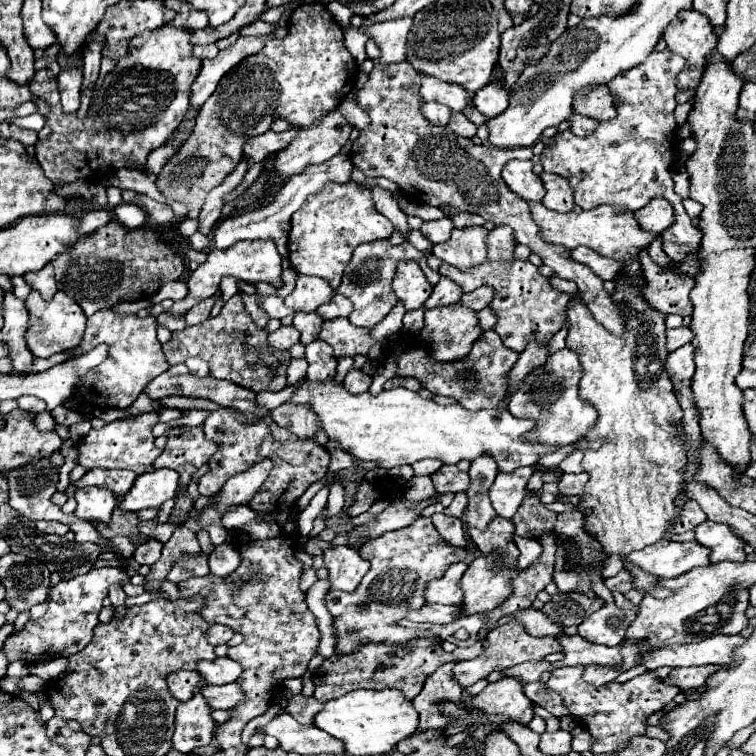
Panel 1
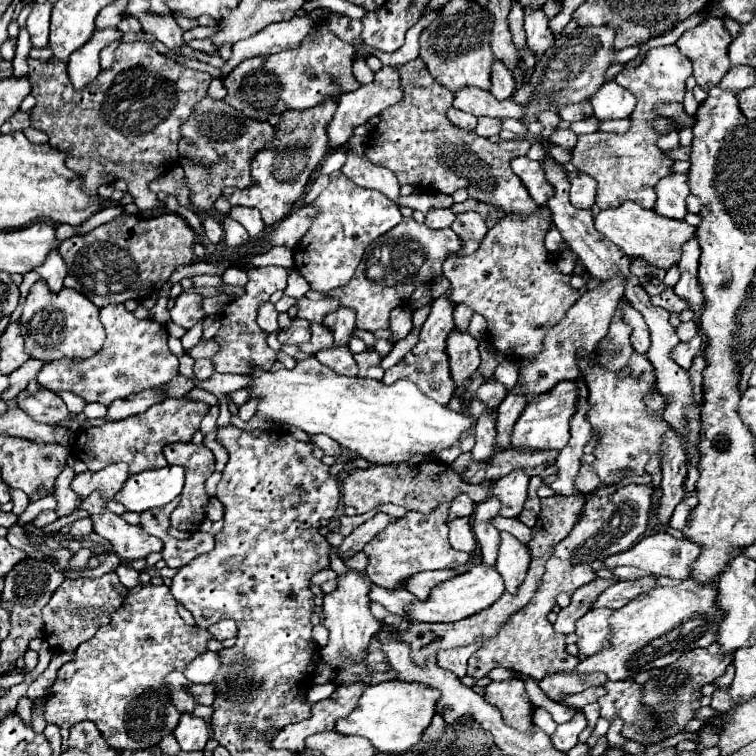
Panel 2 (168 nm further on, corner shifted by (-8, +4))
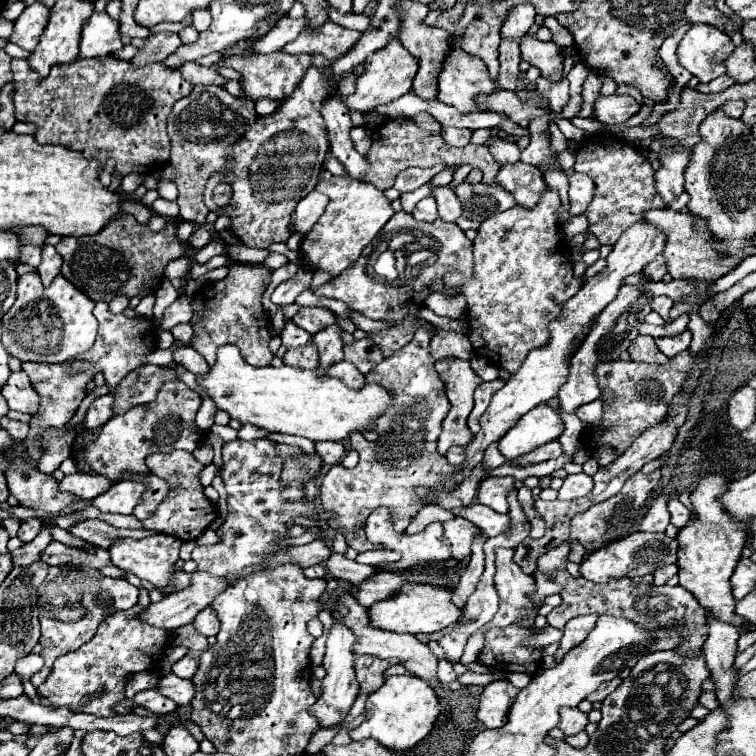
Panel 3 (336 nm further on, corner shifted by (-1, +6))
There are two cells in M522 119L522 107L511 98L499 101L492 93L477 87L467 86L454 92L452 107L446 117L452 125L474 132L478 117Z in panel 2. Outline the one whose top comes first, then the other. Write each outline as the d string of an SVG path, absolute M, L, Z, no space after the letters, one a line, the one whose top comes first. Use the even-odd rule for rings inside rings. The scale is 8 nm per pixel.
M467 86L454 92L452 106L472 113L475 117L522 119L522 107L513 102L511 98L499 101L492 93L477 87Z
M455 106L450 107L446 114L447 119L452 125L457 128L465 129L465 131L474 132L477 126L477 117L472 115L472 113L467 113L466 111L461 111L455 108Z

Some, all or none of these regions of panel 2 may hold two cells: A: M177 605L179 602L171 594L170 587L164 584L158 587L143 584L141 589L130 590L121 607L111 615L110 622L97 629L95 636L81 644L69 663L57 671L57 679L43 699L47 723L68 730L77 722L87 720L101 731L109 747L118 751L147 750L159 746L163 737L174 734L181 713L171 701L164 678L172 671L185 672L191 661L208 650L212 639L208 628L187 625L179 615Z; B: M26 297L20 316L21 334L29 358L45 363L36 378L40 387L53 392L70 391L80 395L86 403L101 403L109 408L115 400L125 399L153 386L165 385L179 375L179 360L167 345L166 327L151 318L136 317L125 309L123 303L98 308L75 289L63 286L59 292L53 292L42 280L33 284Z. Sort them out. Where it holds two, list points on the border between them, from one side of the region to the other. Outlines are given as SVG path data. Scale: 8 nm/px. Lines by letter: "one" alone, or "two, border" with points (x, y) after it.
A: one
B: two, border (99, 308), (98, 320), (105, 331), (100, 348), (90, 356), (61, 357), (45, 363)

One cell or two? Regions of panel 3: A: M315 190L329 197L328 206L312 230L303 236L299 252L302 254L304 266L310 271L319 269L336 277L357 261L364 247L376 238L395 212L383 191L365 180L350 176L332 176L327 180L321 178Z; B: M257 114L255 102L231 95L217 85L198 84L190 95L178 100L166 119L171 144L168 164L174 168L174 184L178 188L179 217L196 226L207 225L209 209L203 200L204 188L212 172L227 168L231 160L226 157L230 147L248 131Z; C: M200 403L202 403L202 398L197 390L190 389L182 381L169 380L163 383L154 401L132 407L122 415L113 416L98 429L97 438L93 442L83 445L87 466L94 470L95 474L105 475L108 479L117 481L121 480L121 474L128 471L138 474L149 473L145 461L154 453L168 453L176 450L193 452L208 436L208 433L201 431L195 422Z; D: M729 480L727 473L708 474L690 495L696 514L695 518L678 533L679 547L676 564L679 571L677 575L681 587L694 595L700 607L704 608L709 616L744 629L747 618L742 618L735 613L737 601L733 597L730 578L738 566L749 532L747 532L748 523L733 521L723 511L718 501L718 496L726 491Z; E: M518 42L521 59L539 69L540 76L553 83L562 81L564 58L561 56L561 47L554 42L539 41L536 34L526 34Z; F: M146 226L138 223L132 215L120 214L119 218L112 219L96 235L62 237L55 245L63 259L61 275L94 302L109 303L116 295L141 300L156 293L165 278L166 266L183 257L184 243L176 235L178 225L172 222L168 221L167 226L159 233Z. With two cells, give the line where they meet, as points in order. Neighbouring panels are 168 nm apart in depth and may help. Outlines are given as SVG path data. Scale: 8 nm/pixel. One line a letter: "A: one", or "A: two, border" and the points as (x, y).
A: one
B: one
C: one
D: one
E: one
F: one

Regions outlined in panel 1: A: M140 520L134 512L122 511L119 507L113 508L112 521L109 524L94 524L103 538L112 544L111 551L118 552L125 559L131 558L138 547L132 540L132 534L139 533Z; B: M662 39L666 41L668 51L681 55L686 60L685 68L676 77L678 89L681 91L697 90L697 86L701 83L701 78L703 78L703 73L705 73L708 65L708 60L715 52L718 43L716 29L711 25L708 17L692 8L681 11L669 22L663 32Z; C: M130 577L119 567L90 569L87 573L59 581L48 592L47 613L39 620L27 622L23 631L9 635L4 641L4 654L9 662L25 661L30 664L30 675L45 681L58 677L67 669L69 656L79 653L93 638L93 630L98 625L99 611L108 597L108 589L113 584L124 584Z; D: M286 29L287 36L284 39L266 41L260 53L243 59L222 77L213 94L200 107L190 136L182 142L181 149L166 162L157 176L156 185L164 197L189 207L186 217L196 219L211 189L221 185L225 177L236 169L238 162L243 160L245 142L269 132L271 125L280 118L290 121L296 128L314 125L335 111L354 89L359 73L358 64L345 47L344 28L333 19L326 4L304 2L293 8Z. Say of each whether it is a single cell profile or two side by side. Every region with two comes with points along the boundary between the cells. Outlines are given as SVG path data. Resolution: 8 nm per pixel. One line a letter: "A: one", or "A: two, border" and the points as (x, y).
A: one
B: one
C: two, border (67, 658), (56, 656), (45, 661), (30, 664)
D: one

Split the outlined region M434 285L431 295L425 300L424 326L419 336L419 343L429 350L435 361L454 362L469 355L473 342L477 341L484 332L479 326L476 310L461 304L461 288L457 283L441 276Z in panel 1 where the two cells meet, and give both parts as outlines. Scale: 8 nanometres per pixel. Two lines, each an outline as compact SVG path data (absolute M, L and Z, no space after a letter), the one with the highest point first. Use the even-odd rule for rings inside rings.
M441 276L440 278L437 285L434 285L429 298L425 300L423 305L425 310L460 302L462 291L459 285L448 279L448 277Z
M461 302L425 310L424 322L418 341L429 350L435 361L440 362L454 362L467 357L473 342L484 332L479 326L476 310L463 306Z

